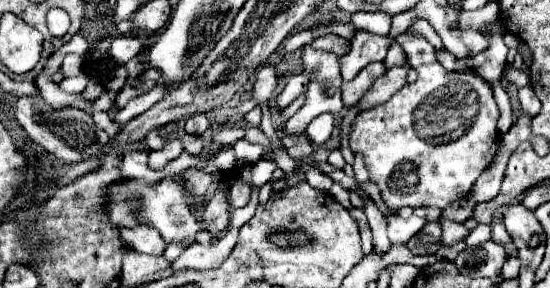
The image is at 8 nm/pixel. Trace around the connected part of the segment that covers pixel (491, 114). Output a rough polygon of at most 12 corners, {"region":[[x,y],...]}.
{"region":[[418,73],[349,136],[389,210],[447,208],[491,164],[489,82]]}

